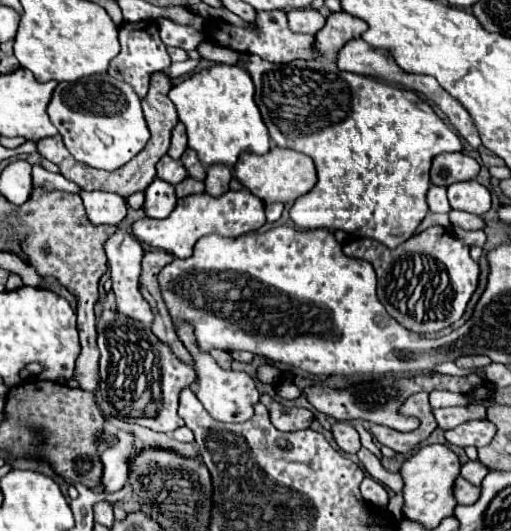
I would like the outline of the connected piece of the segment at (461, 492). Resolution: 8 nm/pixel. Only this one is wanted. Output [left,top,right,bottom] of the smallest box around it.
[454,477,480,505]

